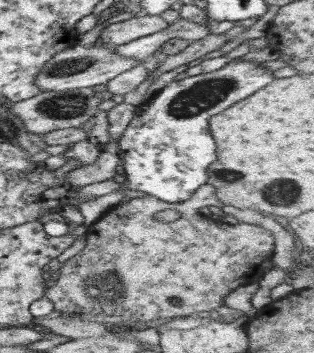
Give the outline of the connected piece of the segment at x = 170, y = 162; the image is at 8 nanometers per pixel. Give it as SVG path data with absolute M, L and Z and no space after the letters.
M237 57L215 71L180 80L175 78L146 102L140 103L118 140L125 180L111 193L79 204L77 209L83 216L82 225L89 226L117 205L125 190L139 190L163 202L187 200L207 182L207 166L215 162L215 142L207 128L209 116L223 112L231 104L251 96L255 90L271 82L271 70Z

